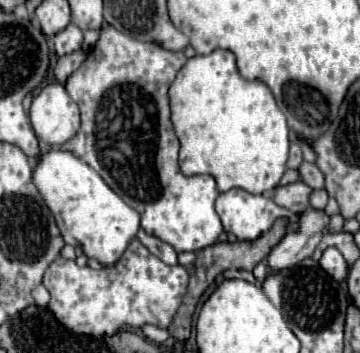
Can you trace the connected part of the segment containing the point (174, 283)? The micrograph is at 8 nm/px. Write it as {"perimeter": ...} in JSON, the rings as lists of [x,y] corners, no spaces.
{"perimeter":[[[139,239],[131,241],[131,247],[115,267],[77,267],[75,261],[57,257],[43,275],[43,285],[51,293],[49,309],[59,323],[73,329],[73,333],[93,337],[113,335],[119,327],[135,329],[145,323],[169,327],[187,291],[187,283],[189,273],[185,267],[165,265],[161,259],[151,255]]]}

